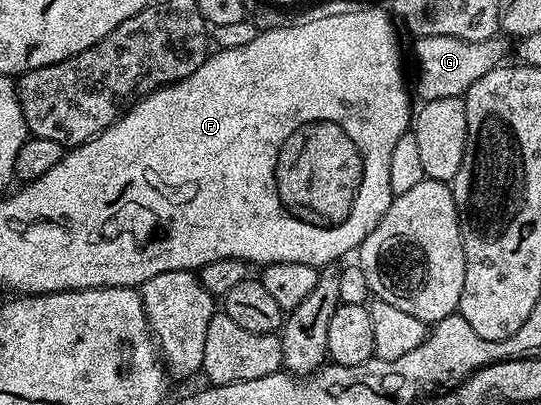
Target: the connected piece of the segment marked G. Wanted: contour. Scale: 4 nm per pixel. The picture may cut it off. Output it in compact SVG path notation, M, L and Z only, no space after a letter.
M418 36L413 40L412 90L417 97L419 94L422 102L462 98L466 90L472 88L476 80L480 80L480 76L488 76L488 72L492 72L496 66L503 65L507 61L506 53L509 50L511 53L512 50L511 43L502 36L488 40L460 40L456 36Z

